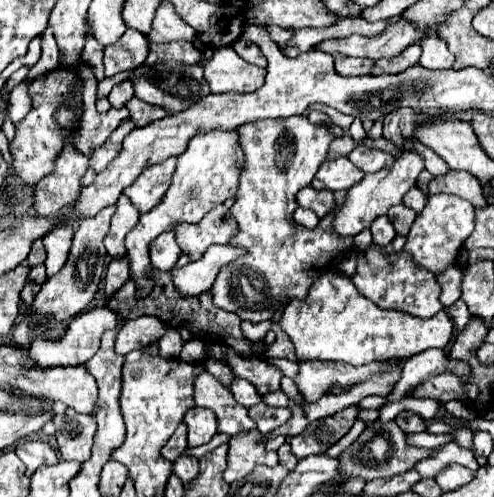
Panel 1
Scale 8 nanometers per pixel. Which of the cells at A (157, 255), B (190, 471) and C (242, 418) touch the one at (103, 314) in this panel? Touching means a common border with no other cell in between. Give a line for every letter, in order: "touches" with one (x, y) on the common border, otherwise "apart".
A: apart
B: apart
C: apart

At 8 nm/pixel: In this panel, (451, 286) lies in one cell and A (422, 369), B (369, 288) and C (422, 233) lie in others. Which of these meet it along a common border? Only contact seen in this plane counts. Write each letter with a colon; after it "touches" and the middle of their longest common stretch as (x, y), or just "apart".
A: apart
B: touches (441, 292)
C: touches (446, 270)

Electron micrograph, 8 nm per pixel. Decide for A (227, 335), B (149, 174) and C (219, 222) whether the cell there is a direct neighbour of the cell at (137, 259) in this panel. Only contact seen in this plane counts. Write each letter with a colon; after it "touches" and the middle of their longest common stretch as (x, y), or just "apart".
A: touches (137, 285)
B: touches (166, 190)
C: touches (200, 220)

